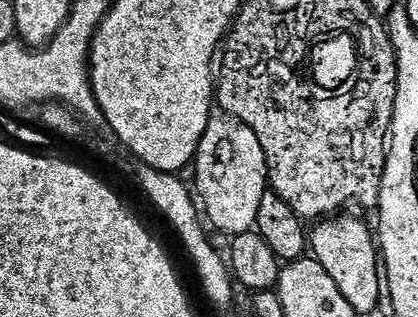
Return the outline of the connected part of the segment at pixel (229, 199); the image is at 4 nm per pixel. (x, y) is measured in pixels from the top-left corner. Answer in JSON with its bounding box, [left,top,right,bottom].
[194,115,270,237]

